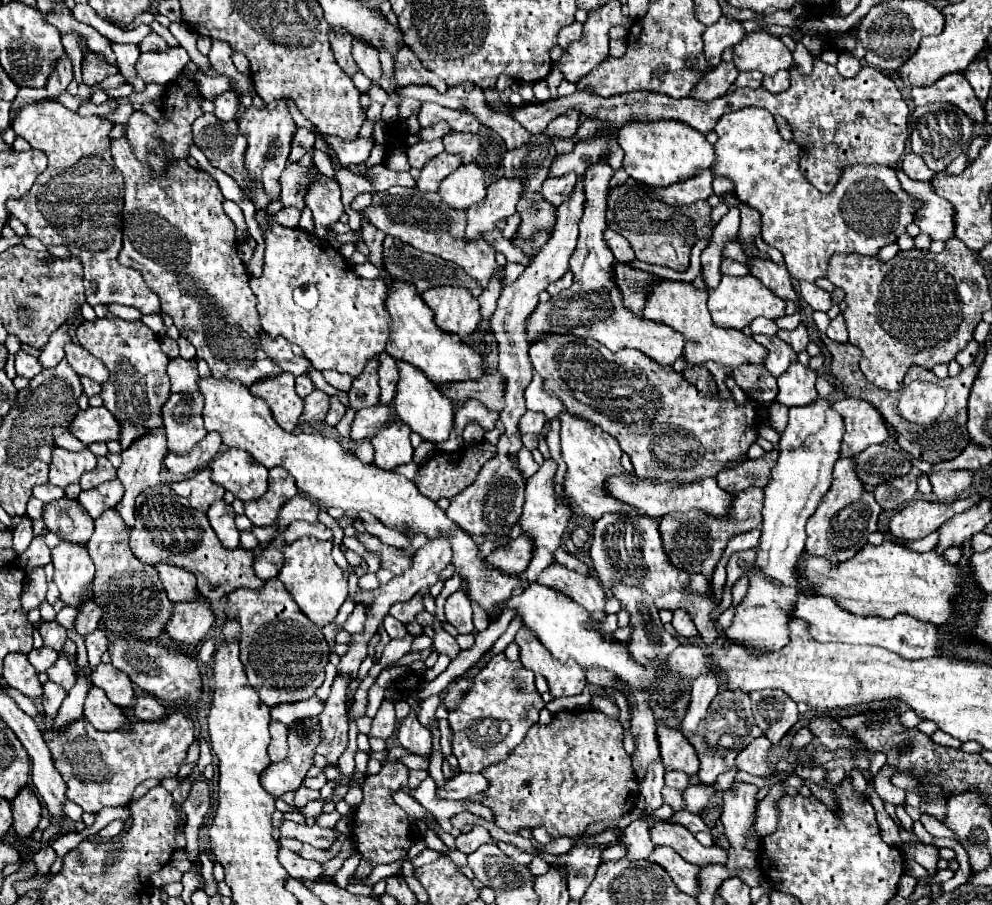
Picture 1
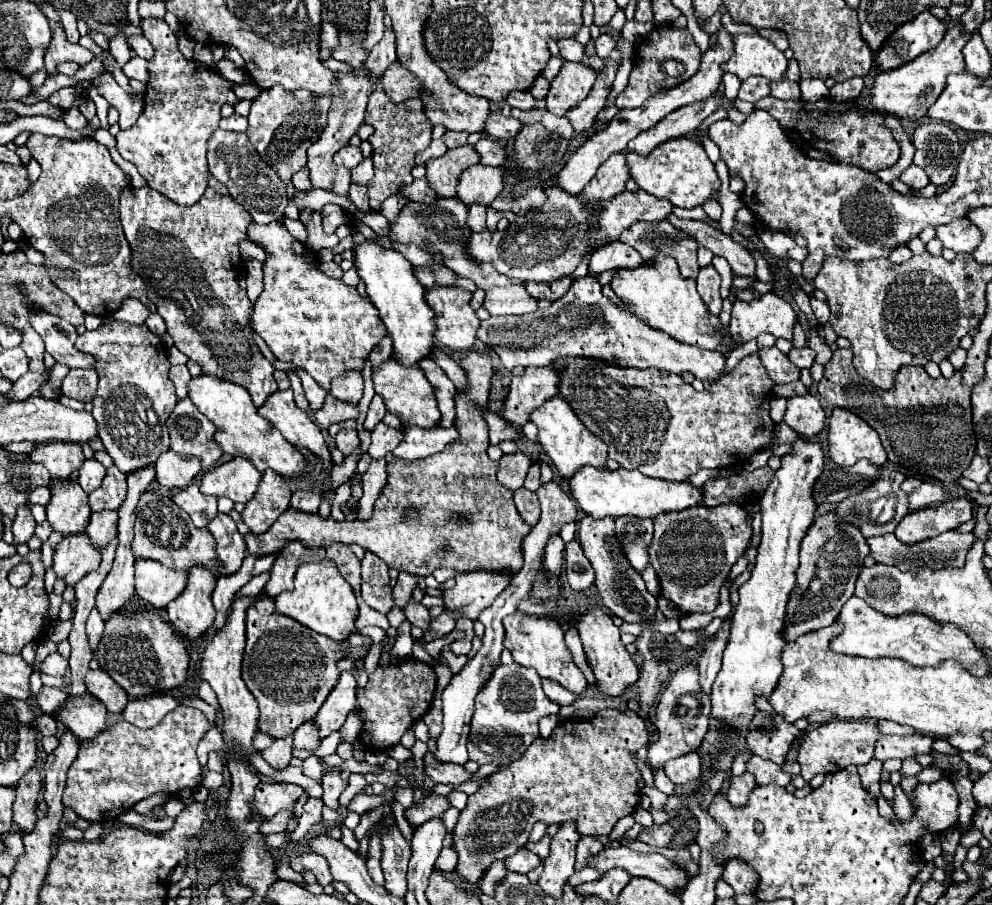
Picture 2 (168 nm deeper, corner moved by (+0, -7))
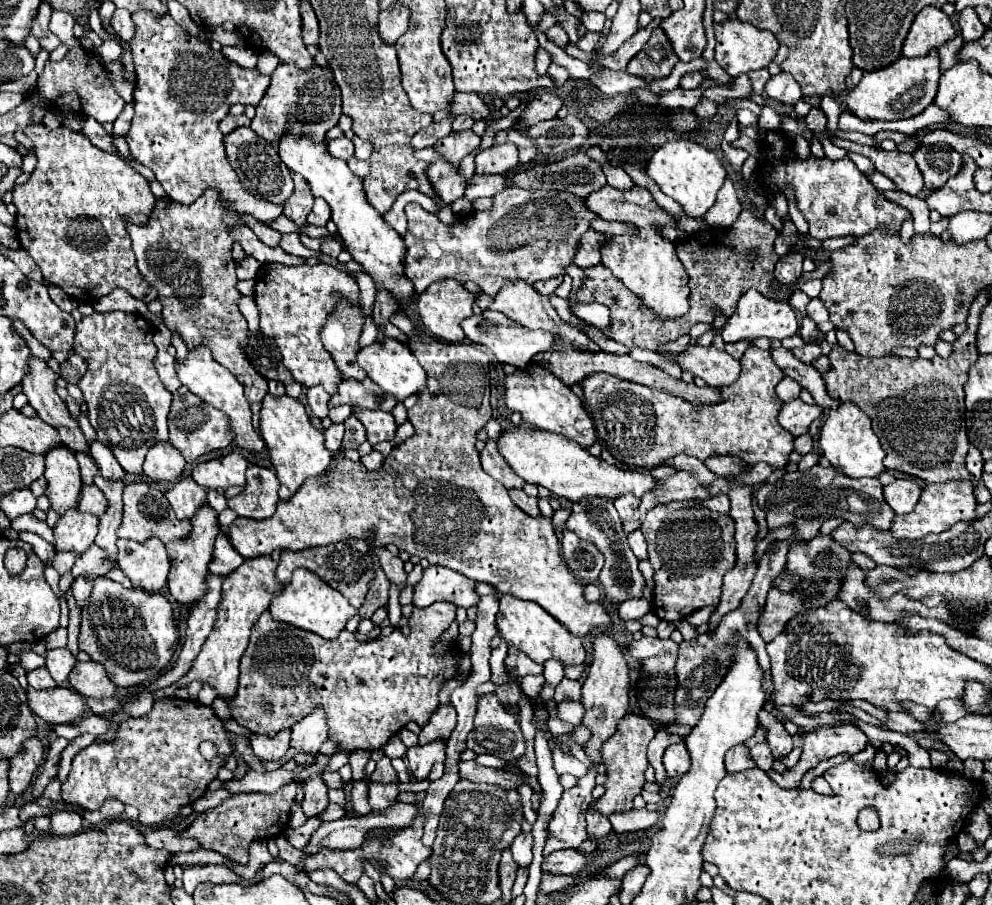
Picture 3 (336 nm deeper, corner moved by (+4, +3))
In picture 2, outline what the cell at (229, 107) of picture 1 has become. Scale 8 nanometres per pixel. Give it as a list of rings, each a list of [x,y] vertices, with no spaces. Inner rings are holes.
[[[234,113],[232,117],[222,119],[222,121],[220,121],[220,127],[226,129],[226,131],[246,131],[246,129],[248,129],[248,119]]]

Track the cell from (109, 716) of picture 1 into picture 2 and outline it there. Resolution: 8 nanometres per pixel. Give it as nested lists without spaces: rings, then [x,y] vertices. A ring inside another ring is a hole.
[[[72,695],[54,713],[66,729],[70,729],[78,739],[92,739],[106,729],[106,707],[92,695]]]

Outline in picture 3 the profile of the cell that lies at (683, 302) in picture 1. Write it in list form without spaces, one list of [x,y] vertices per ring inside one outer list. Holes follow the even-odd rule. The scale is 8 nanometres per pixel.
[[[658,227],[640,229],[638,235],[608,235],[606,247],[602,247],[602,265],[606,265],[616,279],[630,289],[644,307],[648,307],[660,319],[678,319],[688,311],[688,273],[682,261],[676,257],[676,247],[668,239],[658,235]]]

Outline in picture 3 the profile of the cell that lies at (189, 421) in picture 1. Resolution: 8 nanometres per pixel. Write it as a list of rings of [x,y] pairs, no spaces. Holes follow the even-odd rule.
[[[184,385],[174,393],[172,409],[168,415],[168,429],[170,429],[170,443],[182,451],[188,463],[194,463],[200,455],[216,449],[224,449],[232,443],[232,435],[228,433],[228,419],[222,411],[202,403],[194,393],[190,393]]]

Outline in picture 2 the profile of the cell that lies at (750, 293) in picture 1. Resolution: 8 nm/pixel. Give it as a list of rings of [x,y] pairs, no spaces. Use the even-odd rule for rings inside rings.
[[[766,293],[750,303],[736,301],[732,309],[730,335],[738,343],[756,339],[760,333],[770,333],[776,339],[792,341],[792,331],[796,325],[796,313],[782,297]]]

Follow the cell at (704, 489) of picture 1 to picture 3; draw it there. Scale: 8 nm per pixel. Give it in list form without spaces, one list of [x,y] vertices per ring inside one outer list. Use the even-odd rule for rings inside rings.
[[[508,427],[498,439],[500,453],[506,463],[518,473],[526,483],[542,485],[550,489],[558,497],[566,497],[568,501],[580,501],[582,497],[600,497],[600,499],[616,499],[632,493],[634,497],[642,497],[648,491],[660,489],[662,485],[652,475],[644,475],[640,471],[618,469],[616,465],[606,463],[604,459],[592,457],[578,443],[554,435],[550,431],[534,431],[532,427]]]

